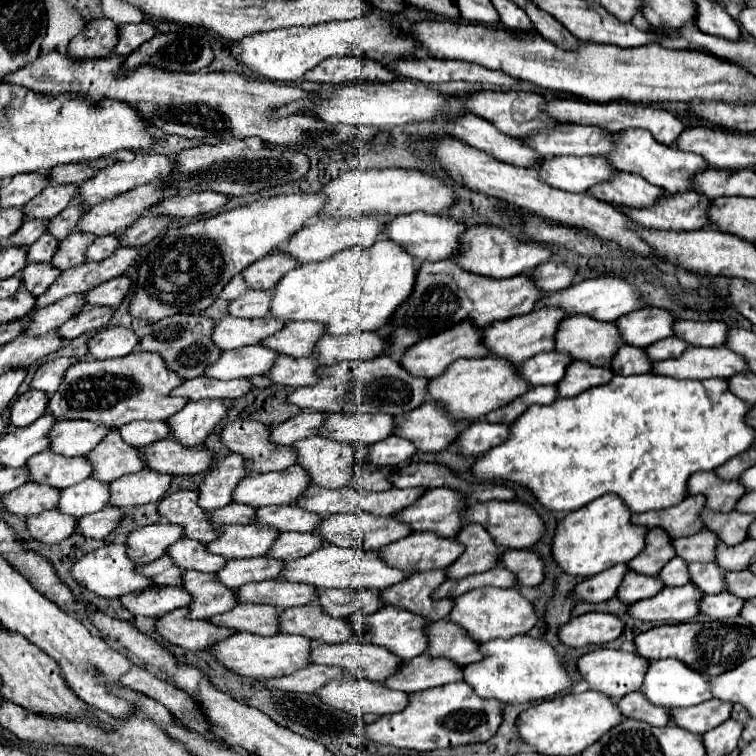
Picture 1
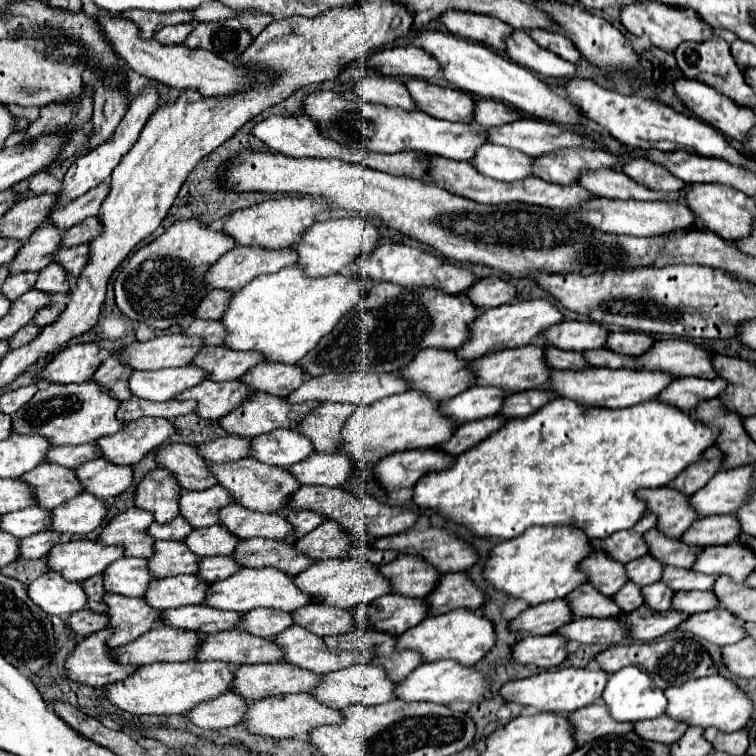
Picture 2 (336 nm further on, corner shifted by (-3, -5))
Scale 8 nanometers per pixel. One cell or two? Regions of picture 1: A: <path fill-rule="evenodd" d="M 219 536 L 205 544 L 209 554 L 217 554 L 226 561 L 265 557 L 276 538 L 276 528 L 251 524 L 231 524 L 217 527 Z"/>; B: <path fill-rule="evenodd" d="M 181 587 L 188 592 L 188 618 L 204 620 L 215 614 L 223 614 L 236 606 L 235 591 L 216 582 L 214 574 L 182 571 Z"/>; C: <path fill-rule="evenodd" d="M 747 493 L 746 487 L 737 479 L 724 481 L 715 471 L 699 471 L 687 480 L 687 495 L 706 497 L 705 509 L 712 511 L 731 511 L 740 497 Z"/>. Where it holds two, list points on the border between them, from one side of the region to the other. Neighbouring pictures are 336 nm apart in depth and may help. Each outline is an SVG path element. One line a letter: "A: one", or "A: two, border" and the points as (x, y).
A: one
B: one
C: one

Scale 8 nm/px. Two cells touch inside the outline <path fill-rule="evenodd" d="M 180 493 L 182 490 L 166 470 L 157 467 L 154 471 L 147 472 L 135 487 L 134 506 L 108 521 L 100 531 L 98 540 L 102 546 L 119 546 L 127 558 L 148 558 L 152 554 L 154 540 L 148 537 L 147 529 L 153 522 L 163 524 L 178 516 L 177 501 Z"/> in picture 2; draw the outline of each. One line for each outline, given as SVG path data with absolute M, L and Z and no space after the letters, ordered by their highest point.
M157 467L147 472L137 483L134 507L152 513L156 523L167 523L178 516L177 501L180 493L182 490L168 472Z
M133 506L108 521L98 540L102 546L119 546L127 558L148 558L154 540L148 537L147 529L153 522L152 513Z

